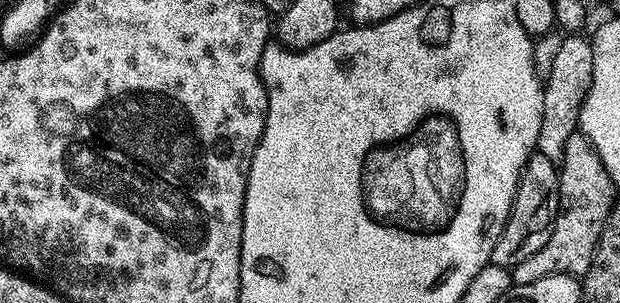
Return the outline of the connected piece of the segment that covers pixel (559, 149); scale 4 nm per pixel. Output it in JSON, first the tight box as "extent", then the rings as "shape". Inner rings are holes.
{"extent":[536,35,594,163],"shape":[[[584,35],[561,36],[558,55],[550,66],[550,75],[543,78],[544,98],[542,99],[542,127],[538,127],[536,149],[546,159],[557,163],[566,151],[566,139],[578,131],[582,103],[594,79],[594,51],[591,40]]]}

